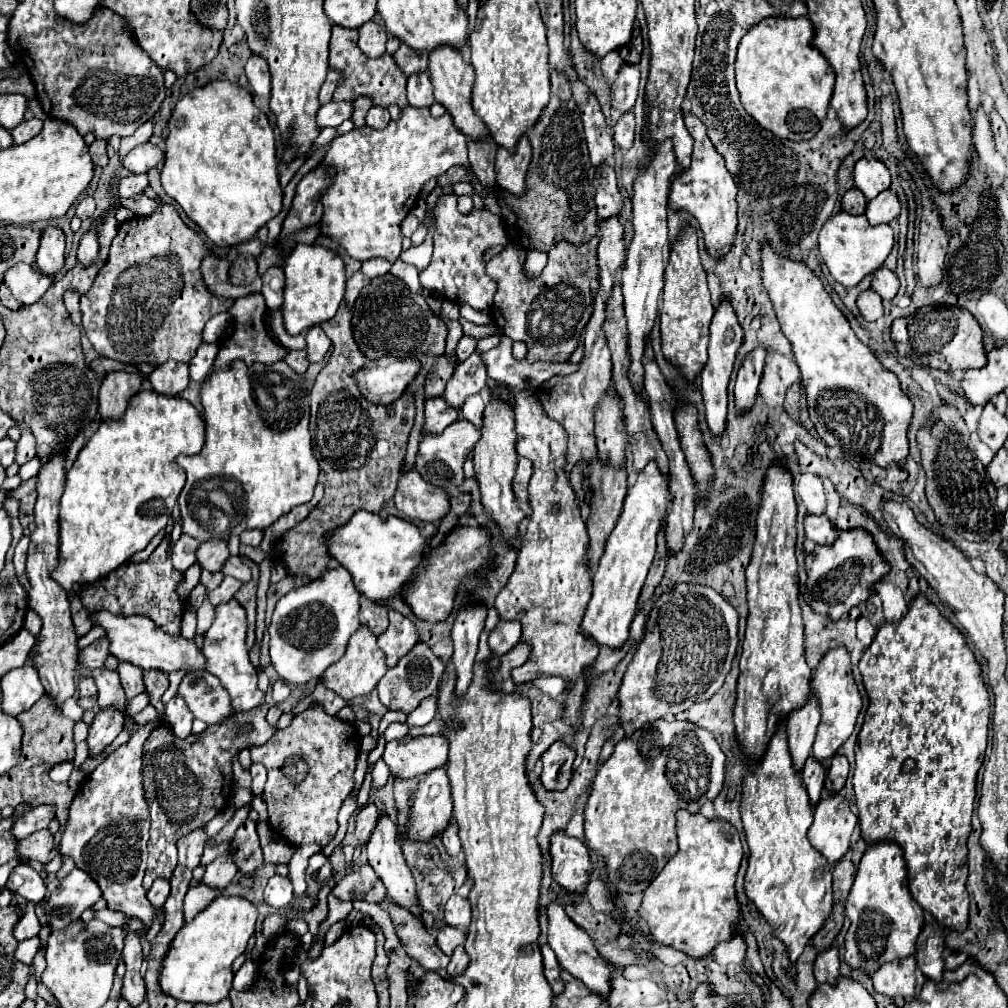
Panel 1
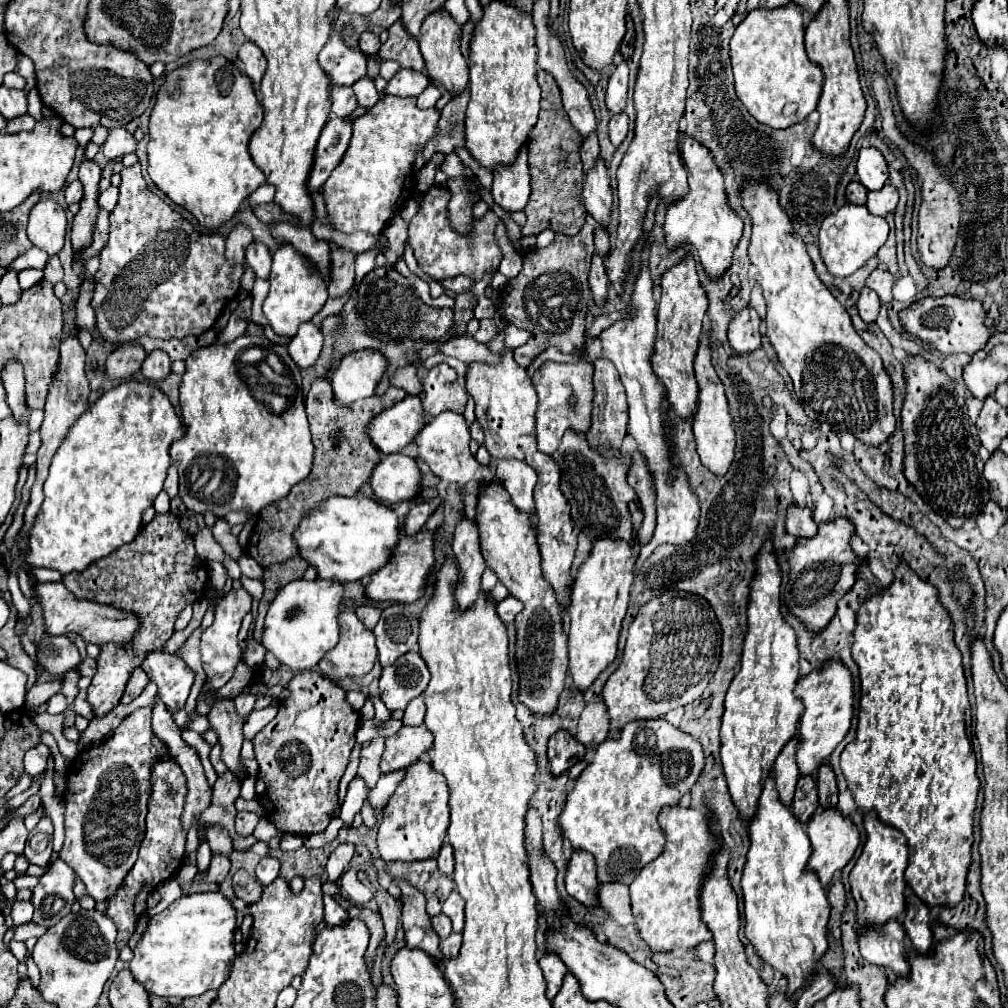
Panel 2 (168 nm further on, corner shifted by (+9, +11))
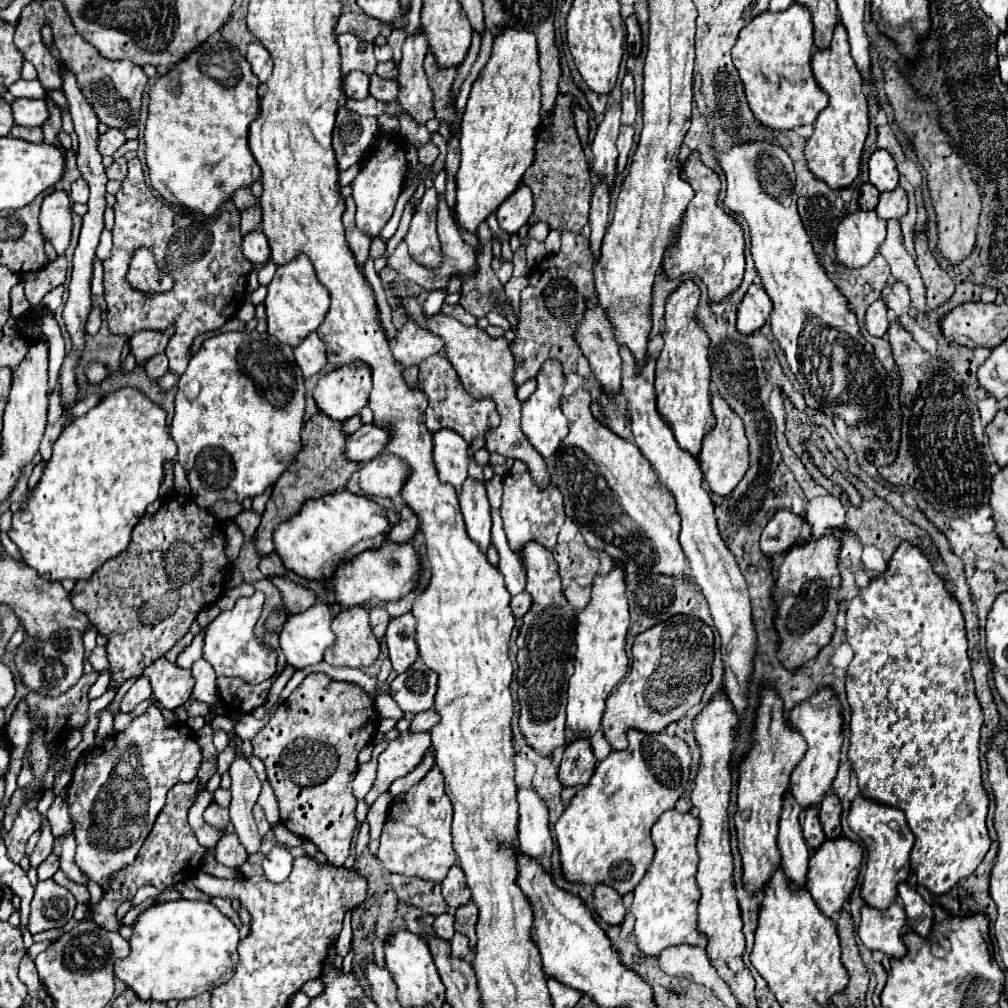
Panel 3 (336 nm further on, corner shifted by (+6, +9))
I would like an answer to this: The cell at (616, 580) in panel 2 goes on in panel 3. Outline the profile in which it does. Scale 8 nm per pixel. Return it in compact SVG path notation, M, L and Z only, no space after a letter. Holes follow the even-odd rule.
M618 563L606 577L596 577L592 585L592 599L584 611L578 613L576 627L576 661L574 675L568 683L568 707L566 727L578 733L594 735L600 729L600 721L606 709L606 699L618 681L628 671L626 655L626 631L628 631L628 599L624 569Z

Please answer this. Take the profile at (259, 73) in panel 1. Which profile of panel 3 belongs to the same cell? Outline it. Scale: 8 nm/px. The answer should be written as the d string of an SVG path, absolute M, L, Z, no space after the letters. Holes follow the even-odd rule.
M258 41L250 43L248 51L246 51L246 59L252 65L252 71L260 79L260 83L266 83L266 79L272 75L272 57L262 47L262 43L258 43Z

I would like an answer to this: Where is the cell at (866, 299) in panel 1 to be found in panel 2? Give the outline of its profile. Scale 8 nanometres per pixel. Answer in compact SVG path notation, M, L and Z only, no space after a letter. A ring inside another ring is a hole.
M863 287L863 289L861 289L859 301L857 301L857 309L859 309L861 319L863 319L865 323L871 323L871 321L875 321L877 313L879 313L881 301L879 301L877 293L873 293L871 289L867 289L867 291L865 291L865 289L867 289L867 287Z

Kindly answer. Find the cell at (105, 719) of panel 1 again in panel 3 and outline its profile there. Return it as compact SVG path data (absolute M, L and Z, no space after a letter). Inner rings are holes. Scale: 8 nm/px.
M174 493L170 499L162 501L154 515L146 513L140 517L132 531L132 543L124 553L106 561L90 579L76 581L70 593L74 609L86 613L90 623L98 627L98 633L108 637L106 649L112 669L110 687L120 687L128 677L142 675L152 661L162 657L190 631L200 609L218 601L224 589L222 581L226 581L232 567L232 559L226 555L226 535L222 527L224 525L208 509L196 505L192 495Z

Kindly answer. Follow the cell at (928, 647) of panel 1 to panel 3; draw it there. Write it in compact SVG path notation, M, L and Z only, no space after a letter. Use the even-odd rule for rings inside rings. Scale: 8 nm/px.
M902 543L890 557L888 569L878 575L876 579L870 581L868 587L860 589L856 599L848 603L846 611L846 641L854 649L854 659L848 665L846 671L846 695L848 703L852 709L852 721L850 721L850 763L852 769L858 775L858 785L860 793L866 799L896 807L904 811L908 825L916 837L910 861L912 861L912 871L918 875L918 883L924 885L926 889L934 893L944 893L950 891L960 879L972 875L972 871L978 867L980 859L986 855L990 847L990 837L986 831L986 815L988 815L988 793L982 787L982 777L980 777L980 727L984 721L980 703L974 693L974 681L970 675L970 659L968 659L968 641L966 641L966 631L964 631L964 617L958 607L958 601L954 595L944 587L944 581L932 571L932 565L924 557L924 553L912 545L912 543Z

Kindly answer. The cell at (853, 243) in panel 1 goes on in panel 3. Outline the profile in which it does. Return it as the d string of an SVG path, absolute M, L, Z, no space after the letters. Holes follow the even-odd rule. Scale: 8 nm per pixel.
M862 211L848 215L836 231L838 261L850 269L862 267L874 259L884 243L886 221L876 211Z

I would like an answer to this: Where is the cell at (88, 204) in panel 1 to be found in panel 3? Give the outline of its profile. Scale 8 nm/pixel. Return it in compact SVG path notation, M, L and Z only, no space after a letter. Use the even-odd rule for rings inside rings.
M78 179L72 183L72 189L70 189L70 199L74 203L86 203L88 201L88 183L84 179Z

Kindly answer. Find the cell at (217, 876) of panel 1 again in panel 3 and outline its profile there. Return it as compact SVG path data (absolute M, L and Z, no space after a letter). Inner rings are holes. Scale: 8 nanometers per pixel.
M210 803L208 809L204 811L204 821L206 821L208 825L214 825L216 829L224 831L224 827L230 823L228 809L226 809L226 807L220 807L218 803Z

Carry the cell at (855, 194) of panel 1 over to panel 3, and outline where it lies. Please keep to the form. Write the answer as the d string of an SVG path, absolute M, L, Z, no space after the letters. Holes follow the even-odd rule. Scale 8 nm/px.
M872 183L862 185L862 193L860 193L860 199L858 199L860 209L876 209L878 199L880 199L880 191Z

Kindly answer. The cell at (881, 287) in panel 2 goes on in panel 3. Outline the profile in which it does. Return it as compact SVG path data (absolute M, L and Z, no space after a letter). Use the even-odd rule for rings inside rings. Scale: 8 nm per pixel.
M896 283L894 287L886 285L882 291L882 299L894 317L902 317L910 311L910 293L908 287L904 287L902 283Z

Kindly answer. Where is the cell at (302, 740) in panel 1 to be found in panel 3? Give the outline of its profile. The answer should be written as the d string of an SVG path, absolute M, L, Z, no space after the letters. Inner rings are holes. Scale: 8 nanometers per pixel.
M310 673L292 691L292 695L278 707L268 725L252 739L254 747L252 753L260 757L262 763L266 765L268 781L278 797L282 823L292 833L312 841L328 857L332 865L342 865L350 855L352 835L358 825L354 817L356 797L352 793L352 781L358 771L356 757L360 749L368 745L378 731L380 715L378 711L376 713L374 711L376 711L374 701L356 683L332 681L324 673Z

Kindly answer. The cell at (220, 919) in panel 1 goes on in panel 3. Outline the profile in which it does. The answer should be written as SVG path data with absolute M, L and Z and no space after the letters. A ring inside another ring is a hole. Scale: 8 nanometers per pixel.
M176 899L142 911L130 937L130 955L114 963L114 975L144 1001L182 1001L212 991L236 969L238 927L208 901Z

